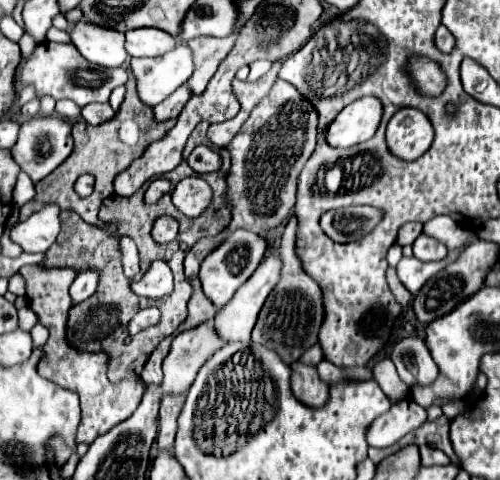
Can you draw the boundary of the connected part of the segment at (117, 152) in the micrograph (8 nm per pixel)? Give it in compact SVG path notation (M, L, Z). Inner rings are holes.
M133 73L129 75L127 81L127 95L125 101L121 103L121 109L115 113L115 117L111 121L105 121L105 125L85 125L85 121L77 121L73 125L73 137L75 137L75 147L73 153L65 159L65 165L61 165L61 169L57 169L57 173L51 173L49 177L45 177L45 181L35 183L35 197L25 203L21 207L21 217L19 221L25 221L31 213L35 213L37 209L43 209L43 205L49 205L49 201L53 201L55 205L59 205L61 209L73 209L77 211L87 223L97 225L97 213L99 213L99 205L101 201L113 193L113 179L117 173L125 171L137 157L141 157L141 153L153 143L159 141L161 137L165 137L165 133L175 125L175 121L165 121L165 123L157 123L153 119L153 111L151 107L143 105L141 99L137 97L137 89L135 89L135 77ZM91 173L95 177L95 189L89 197L79 197L73 189L73 183L77 181L79 175Z

